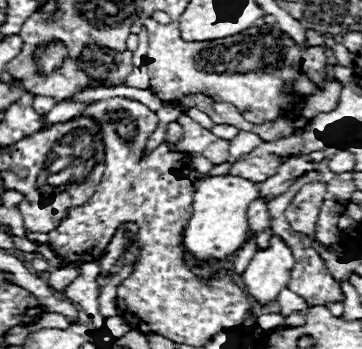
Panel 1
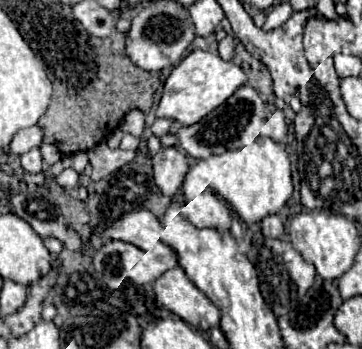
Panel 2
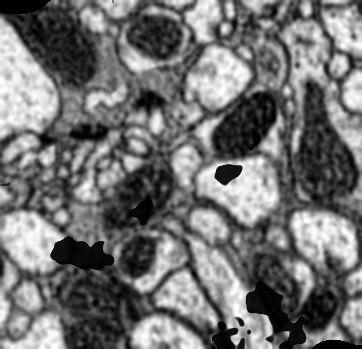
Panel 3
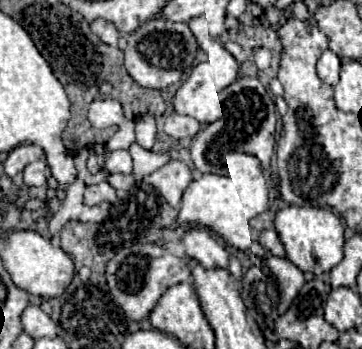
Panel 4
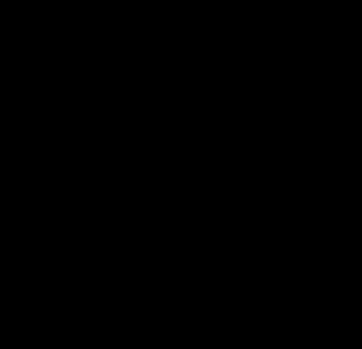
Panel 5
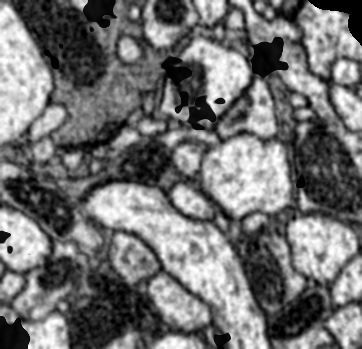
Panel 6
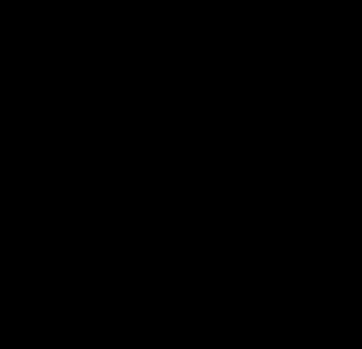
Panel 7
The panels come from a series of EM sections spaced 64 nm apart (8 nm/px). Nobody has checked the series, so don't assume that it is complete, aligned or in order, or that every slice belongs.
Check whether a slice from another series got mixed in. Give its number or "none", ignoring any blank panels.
1

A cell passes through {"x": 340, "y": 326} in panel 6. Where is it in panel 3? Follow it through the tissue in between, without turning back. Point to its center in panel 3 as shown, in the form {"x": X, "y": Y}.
{"x": 361, "y": 320}

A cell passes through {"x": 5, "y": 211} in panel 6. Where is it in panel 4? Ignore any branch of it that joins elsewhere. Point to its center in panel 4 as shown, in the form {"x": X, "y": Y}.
{"x": 36, "y": 265}

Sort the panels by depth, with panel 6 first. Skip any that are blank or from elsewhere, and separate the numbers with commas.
6, 2, 3, 4

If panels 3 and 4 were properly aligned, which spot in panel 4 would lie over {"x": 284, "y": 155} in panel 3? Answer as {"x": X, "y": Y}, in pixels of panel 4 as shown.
{"x": 274, "y": 152}

